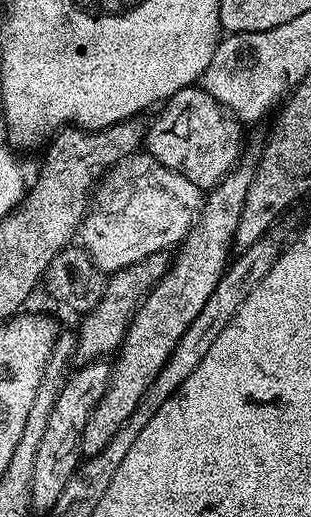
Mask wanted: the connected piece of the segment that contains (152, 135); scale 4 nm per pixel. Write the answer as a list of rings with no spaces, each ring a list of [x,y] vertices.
[[[192,85],[173,93],[158,111],[159,116],[150,120],[147,128],[146,154],[181,173],[193,181],[193,185],[200,189],[216,187],[240,162],[244,128],[240,120],[224,111],[223,106],[202,86]]]

